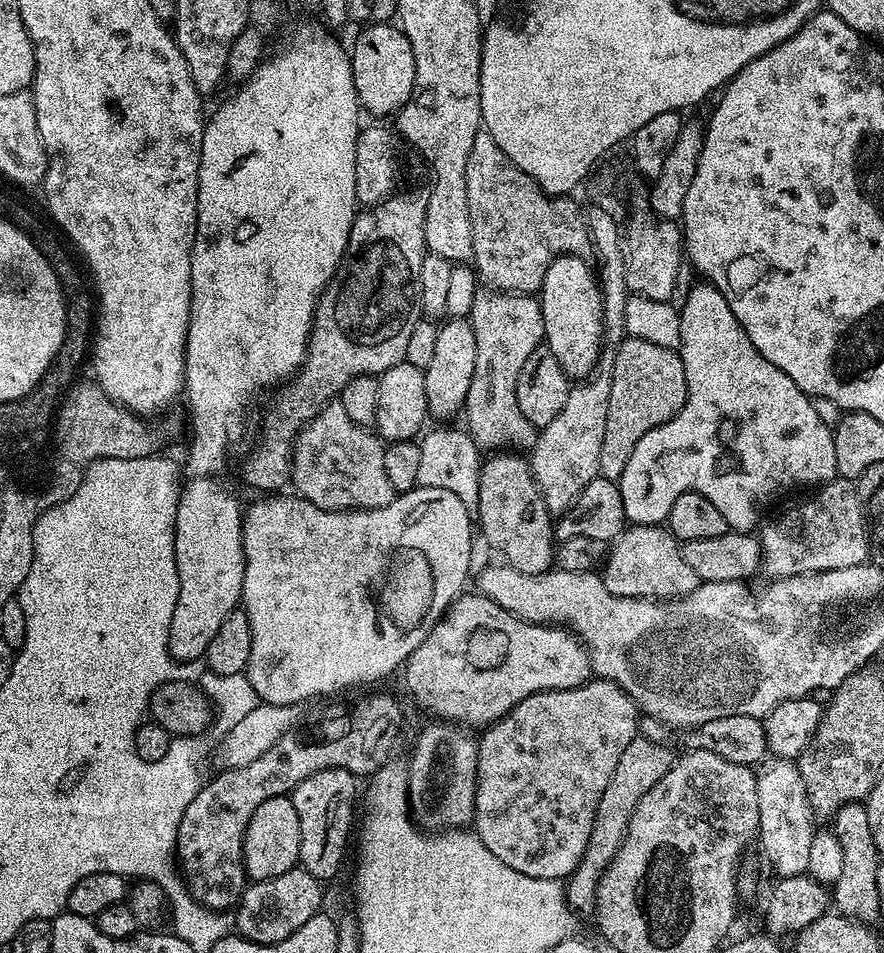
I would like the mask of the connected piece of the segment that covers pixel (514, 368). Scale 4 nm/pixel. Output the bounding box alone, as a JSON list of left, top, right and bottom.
[462,290,546,450]

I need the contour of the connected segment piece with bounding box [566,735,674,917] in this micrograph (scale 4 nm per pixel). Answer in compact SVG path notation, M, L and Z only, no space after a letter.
M637 735L630 746L622 750L622 758L618 758L618 766L614 766L614 774L610 774L606 790L602 790L602 802L598 802L598 810L594 814L594 830L590 830L586 854L566 881L568 907L573 913L581 912L588 917L595 913L598 903L596 891L600 888L600 880L626 838L626 830L630 826L634 810L638 810L638 802L648 793L650 786L654 786L654 782L658 782L662 774L672 768L674 755L672 756L670 748L667 743L659 744Z

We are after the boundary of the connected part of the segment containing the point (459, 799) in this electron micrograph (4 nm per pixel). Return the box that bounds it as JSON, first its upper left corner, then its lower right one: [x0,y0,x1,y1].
[408,722,478,830]

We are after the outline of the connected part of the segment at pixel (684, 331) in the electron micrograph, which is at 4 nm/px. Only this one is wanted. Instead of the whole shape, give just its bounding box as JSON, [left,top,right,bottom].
[618,283,837,532]

